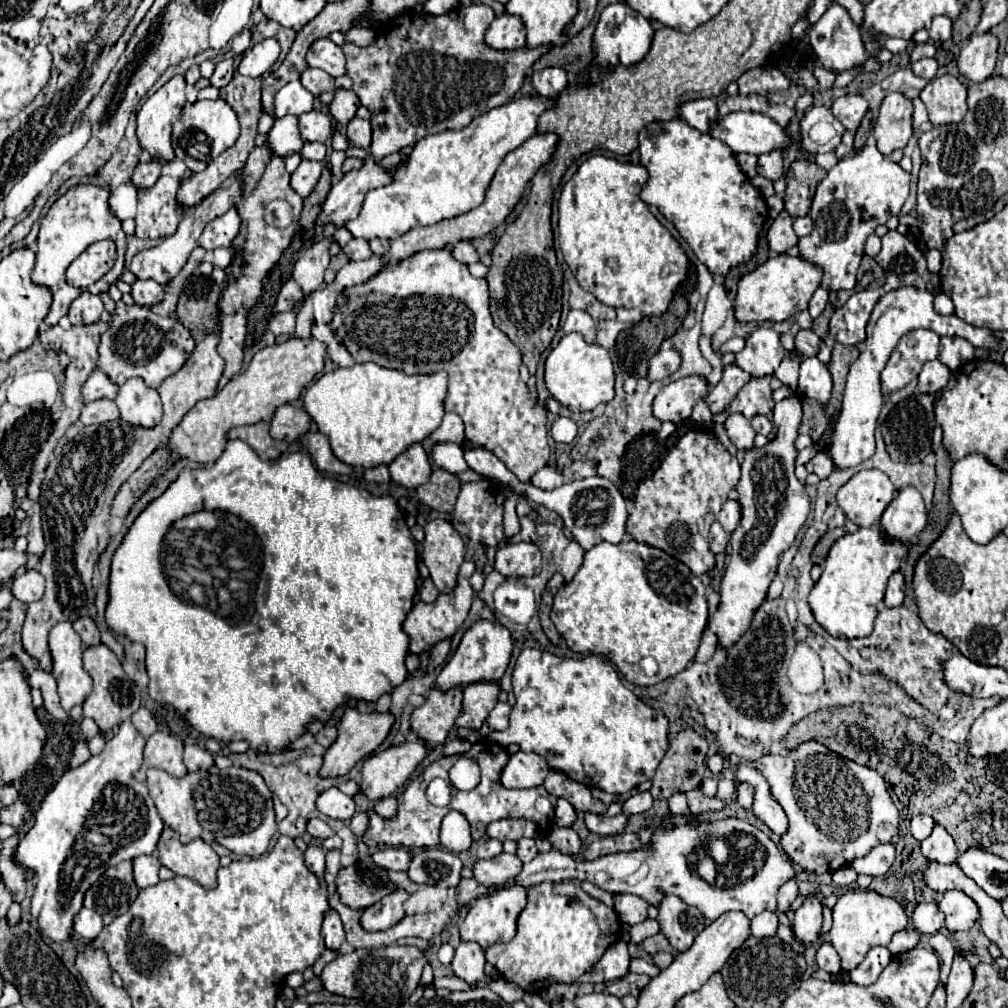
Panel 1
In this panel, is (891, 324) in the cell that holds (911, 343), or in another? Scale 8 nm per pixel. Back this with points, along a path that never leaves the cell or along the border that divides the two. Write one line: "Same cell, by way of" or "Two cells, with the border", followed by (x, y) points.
Two cells, with the border (885, 397), (881, 391), (880, 376), (893, 349), (899, 344), (901, 337), (909, 331), (922, 328), (931, 329), (940, 337)

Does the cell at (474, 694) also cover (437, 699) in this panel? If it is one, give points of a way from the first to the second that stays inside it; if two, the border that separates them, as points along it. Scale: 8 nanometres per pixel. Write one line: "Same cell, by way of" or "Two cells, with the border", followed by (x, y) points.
Two cells, with the border (455, 727), (456, 720), (459, 718), (459, 715), (461, 715), (462, 711), (464, 688)

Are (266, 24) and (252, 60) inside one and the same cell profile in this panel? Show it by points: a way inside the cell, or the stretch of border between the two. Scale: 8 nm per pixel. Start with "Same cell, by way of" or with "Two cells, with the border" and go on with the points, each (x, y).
Two cells, with the border (253, 45), (268, 38), (277, 38), (280, 40), (280, 46), (282, 46), (282, 51), (278, 56), (280, 60)

